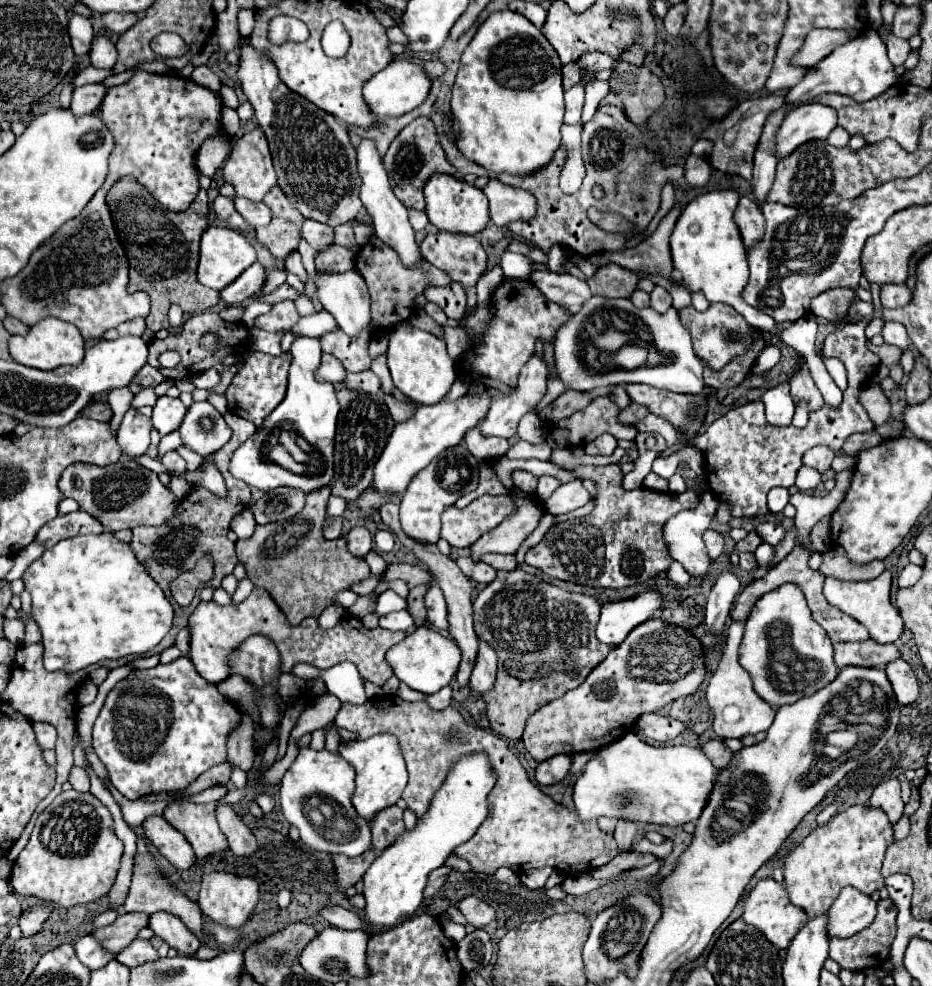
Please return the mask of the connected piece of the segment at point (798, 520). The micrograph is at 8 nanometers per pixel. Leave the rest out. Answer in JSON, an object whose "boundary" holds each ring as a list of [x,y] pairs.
{"boundary":[[[847,468],[843,472],[835,474],[835,488],[831,492],[827,492],[825,496],[813,496],[813,494],[805,494],[805,492],[797,492],[790,496],[789,503],[795,506],[797,514],[795,514],[795,528],[797,528],[797,546],[801,548],[809,548],[809,554],[815,554],[815,548],[811,546],[811,528],[823,518],[823,516],[831,516],[833,508],[837,508],[841,504],[841,500],[845,498],[845,492],[849,490],[853,478],[853,470]]]}

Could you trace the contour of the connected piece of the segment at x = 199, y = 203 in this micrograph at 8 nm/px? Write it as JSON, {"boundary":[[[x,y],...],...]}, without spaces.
{"boundary":[[[131,176],[121,178],[109,192],[109,208],[113,212],[113,220],[115,220],[115,228],[117,234],[121,238],[121,244],[127,252],[129,258],[129,284],[127,284],[127,292],[137,292],[143,290],[151,296],[151,314],[145,318],[147,328],[157,332],[163,328],[169,328],[167,322],[167,310],[171,304],[181,306],[181,310],[185,314],[197,314],[197,312],[205,312],[213,306],[219,304],[219,292],[205,288],[203,284],[199,284],[197,280],[197,260],[199,260],[199,240],[201,240],[201,232],[205,232],[209,228],[207,216],[209,216],[209,200],[207,200],[207,192],[199,190],[197,198],[193,200],[193,204],[185,210],[185,212],[169,212],[163,210],[161,204],[149,194],[147,188],[143,188],[137,180],[131,180]]]}

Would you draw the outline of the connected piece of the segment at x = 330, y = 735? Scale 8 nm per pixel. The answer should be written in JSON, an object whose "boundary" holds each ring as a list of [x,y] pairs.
{"boundary":[[[327,727],[325,738],[325,748],[330,752],[338,753],[339,741],[341,740],[338,731],[333,727]]]}

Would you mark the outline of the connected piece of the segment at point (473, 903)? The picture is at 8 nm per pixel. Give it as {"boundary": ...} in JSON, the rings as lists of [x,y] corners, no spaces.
{"boundary":[[[465,896],[457,904],[457,908],[467,918],[467,922],[471,926],[475,926],[475,928],[485,928],[491,920],[495,920],[495,910],[487,902],[483,902],[483,900],[475,898],[475,896]]]}

